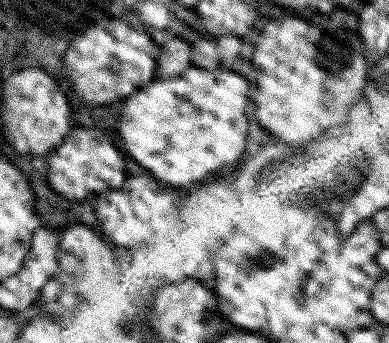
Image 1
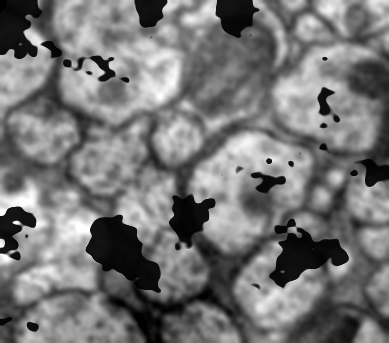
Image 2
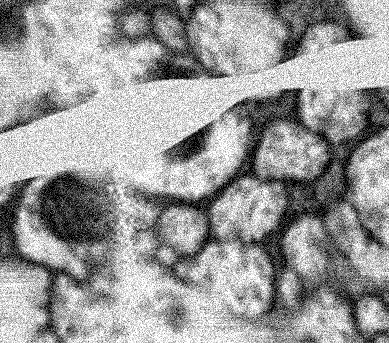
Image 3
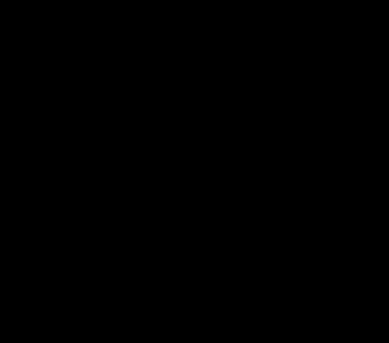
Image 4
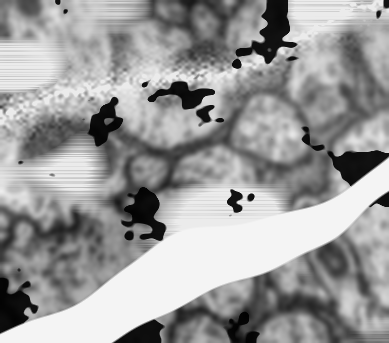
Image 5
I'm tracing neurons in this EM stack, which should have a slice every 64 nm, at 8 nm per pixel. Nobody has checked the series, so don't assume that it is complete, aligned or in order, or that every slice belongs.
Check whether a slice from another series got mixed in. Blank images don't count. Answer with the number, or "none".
none

